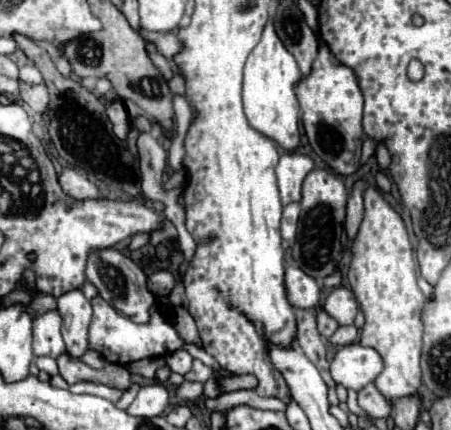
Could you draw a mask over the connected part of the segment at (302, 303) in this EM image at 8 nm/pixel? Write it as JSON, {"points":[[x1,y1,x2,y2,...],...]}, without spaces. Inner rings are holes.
{"points":[[289,265,285,269,285,289,287,299,297,309,311,309,319,303,319,285,313,277,303,273,299,267]]}

